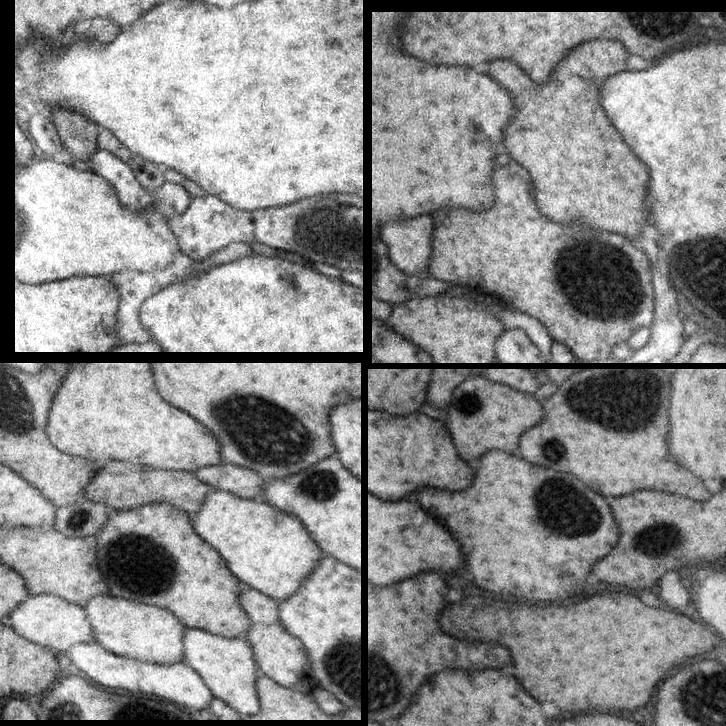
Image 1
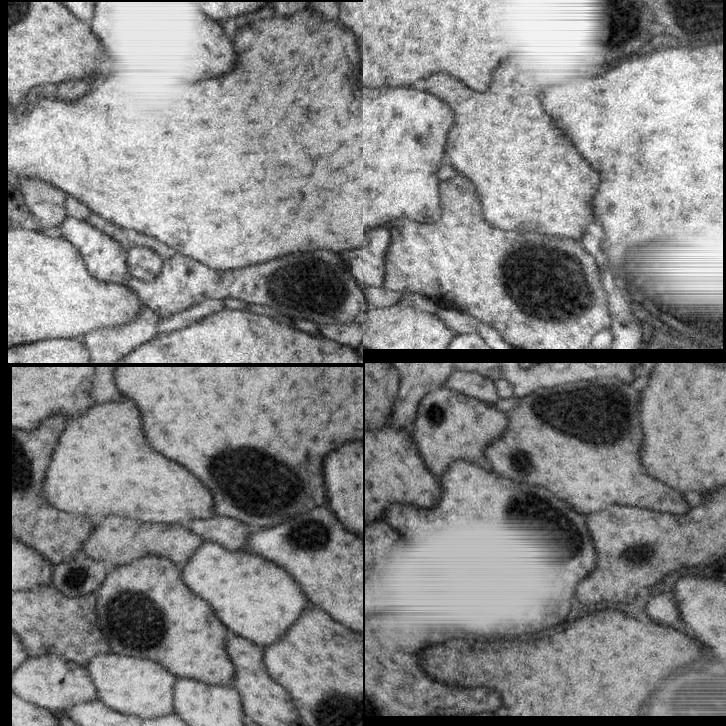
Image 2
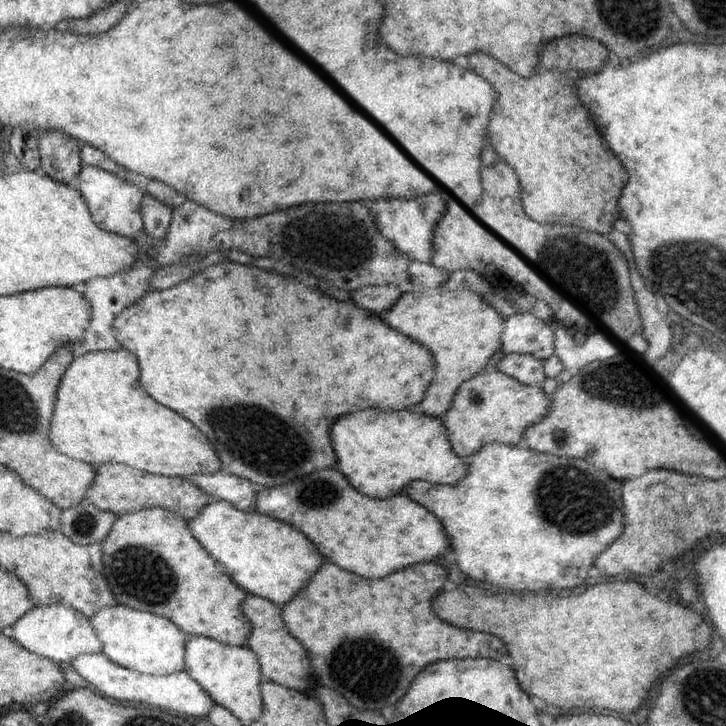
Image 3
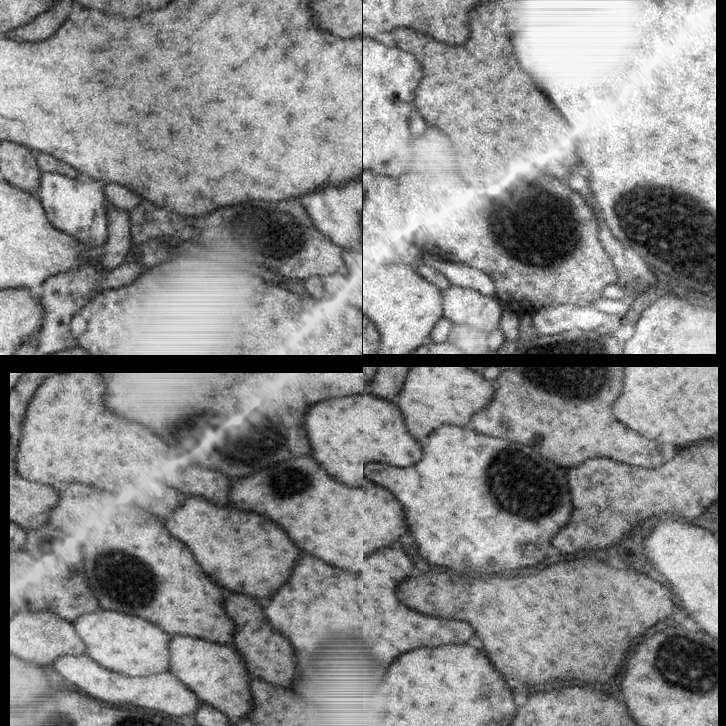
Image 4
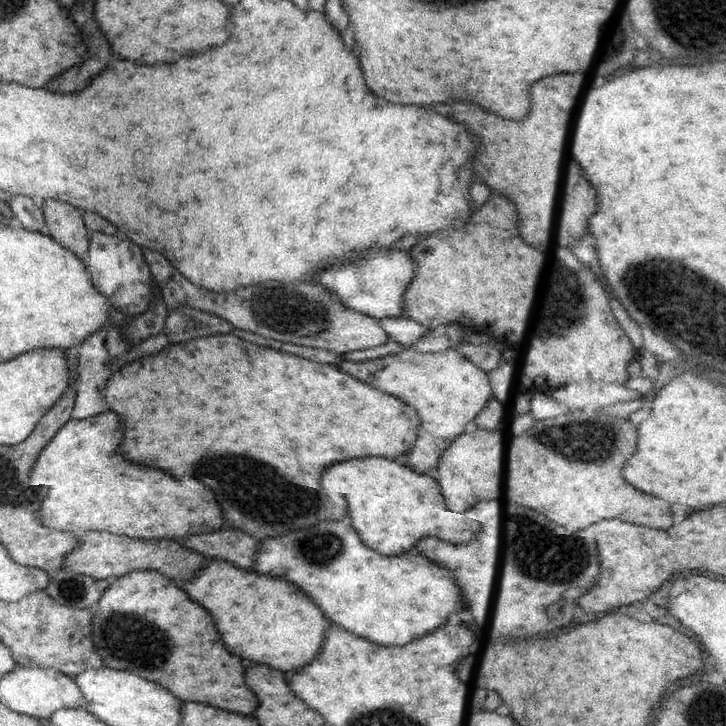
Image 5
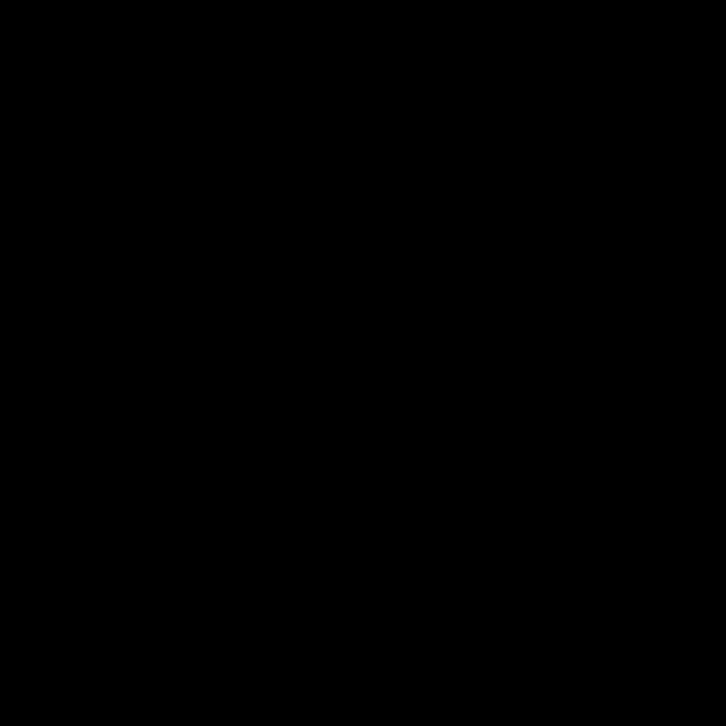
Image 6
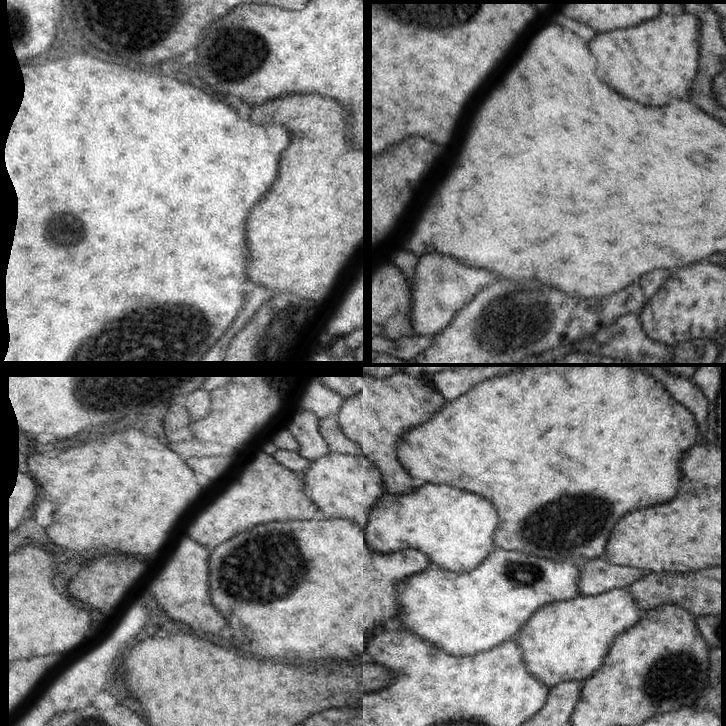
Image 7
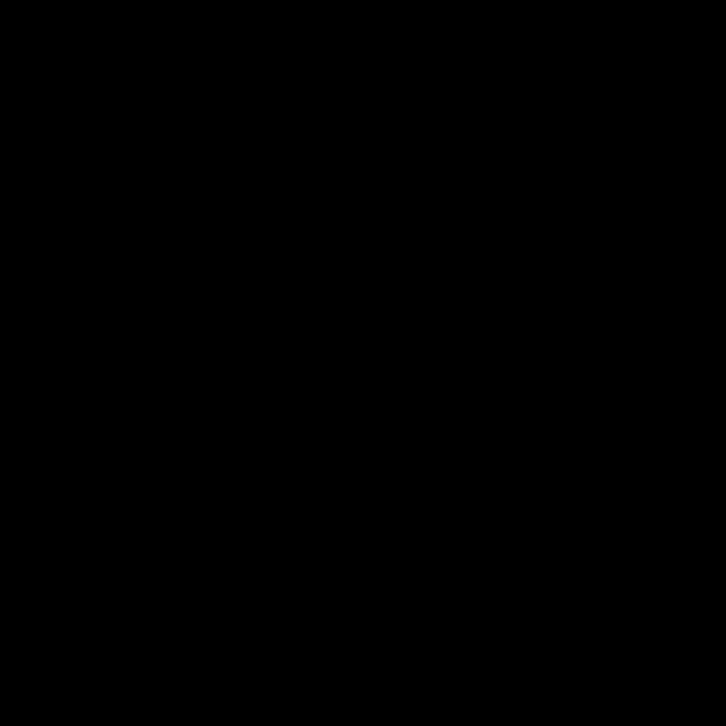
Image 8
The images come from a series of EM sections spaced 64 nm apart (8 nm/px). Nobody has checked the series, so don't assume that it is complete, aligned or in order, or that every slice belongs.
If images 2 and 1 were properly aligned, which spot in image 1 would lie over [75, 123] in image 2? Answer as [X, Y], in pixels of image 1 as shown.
[110, 56]

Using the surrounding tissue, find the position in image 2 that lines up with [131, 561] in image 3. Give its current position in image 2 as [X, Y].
[117, 609]

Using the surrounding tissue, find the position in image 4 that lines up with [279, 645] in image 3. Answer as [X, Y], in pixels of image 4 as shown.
[269, 644]

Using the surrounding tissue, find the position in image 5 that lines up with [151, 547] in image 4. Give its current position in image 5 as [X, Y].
[172, 611]

